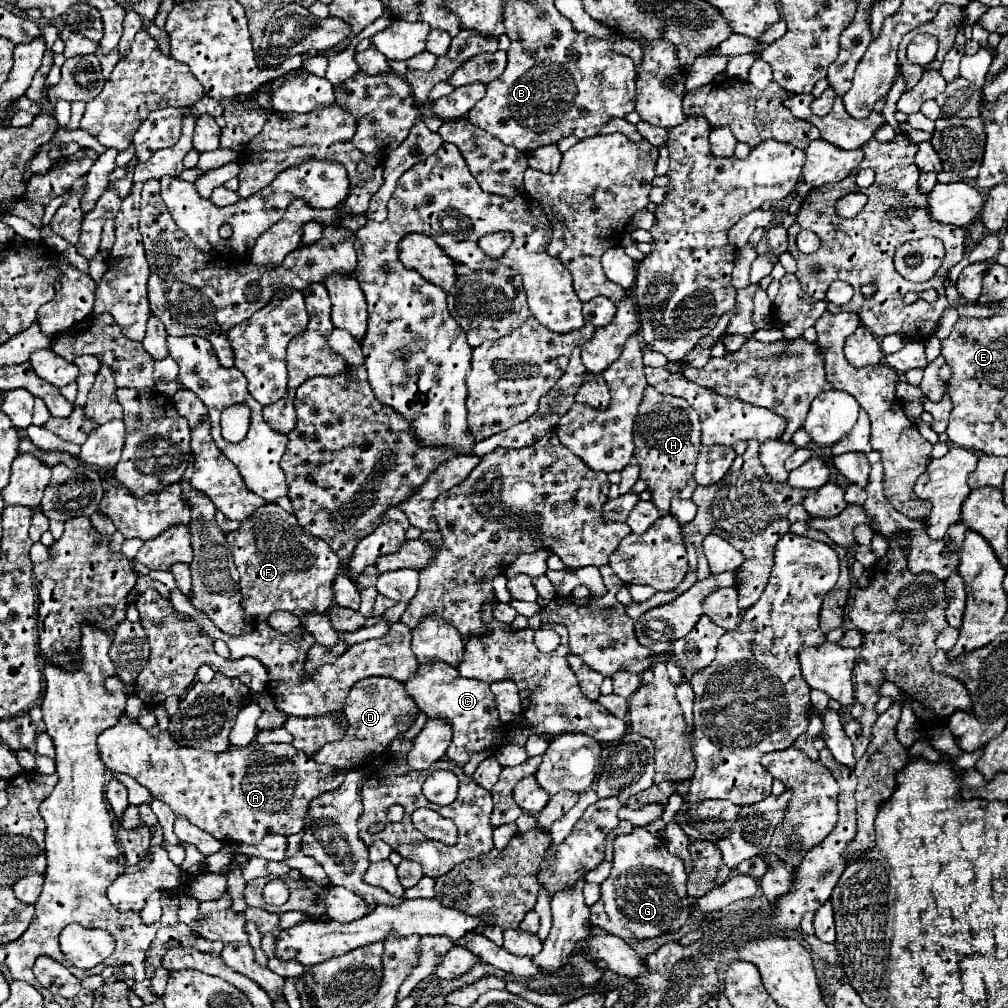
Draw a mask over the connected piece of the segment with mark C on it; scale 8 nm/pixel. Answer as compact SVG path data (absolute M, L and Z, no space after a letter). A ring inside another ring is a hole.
M434 662L434 664L418 664L418 670L410 680L404 684L410 698L418 704L418 708L428 718L448 718L454 730L452 744L448 748L448 758L456 762L458 766L464 766L474 752L488 750L494 740L502 734L504 726L498 718L498 710L494 704L494 696L490 692L490 686L480 680L462 678L456 668L450 668L448 664Z

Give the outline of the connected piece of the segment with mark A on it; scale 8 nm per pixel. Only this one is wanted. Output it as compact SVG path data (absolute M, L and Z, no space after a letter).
M126 714L120 716L120 722L116 726L104 730L98 736L98 752L108 770L116 774L132 776L138 784L148 788L156 800L162 800L164 804L168 804L176 816L188 818L194 826L212 834L216 840L224 844L230 844L230 842L258 844L258 840L262 840L268 834L292 836L304 828L304 816L308 812L310 800L326 792L334 792L342 786L346 772L342 774L336 768L330 768L328 764L318 764L304 754L284 756L284 752L280 752L282 748L292 748L292 746L290 744L260 746L258 742L250 742L244 748L228 746L228 750L220 754L182 748L172 740L168 730L152 736L140 724L132 722Z

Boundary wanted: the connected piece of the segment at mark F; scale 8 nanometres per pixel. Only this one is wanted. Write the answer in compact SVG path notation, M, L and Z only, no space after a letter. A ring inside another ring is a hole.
M264 504L258 508L252 516L248 516L246 522L236 532L226 534L228 544L234 554L234 562L240 572L240 590L242 590L242 606L248 614L256 616L258 620L268 620L272 610L286 610L298 618L302 618L308 612L324 614L334 604L334 578L340 572L340 558L332 552L332 548L320 540L314 538L310 532L306 534L296 516L282 510L278 504Z

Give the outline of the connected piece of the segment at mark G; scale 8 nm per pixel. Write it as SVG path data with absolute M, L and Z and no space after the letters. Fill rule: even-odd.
M636 826L632 834L614 840L612 874L602 882L602 896L590 908L590 922L614 936L628 940L658 938L680 930L690 918L690 898L686 896L684 862L672 856L664 842L648 830Z

